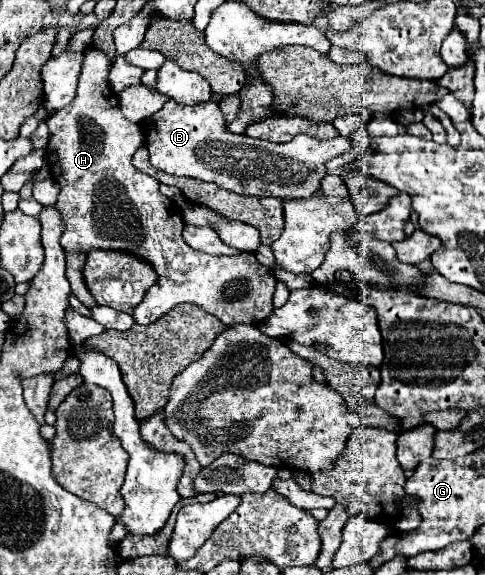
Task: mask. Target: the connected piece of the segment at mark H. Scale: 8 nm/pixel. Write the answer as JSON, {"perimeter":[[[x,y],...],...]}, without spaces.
{"perimeter":[[[87,48],[83,54],[81,76],[77,84],[75,100],[63,110],[51,114],[47,118],[49,126],[49,146],[47,146],[47,166],[51,170],[51,178],[59,182],[61,194],[55,204],[59,214],[63,216],[63,236],[61,246],[65,252],[89,252],[93,248],[111,248],[133,252],[135,256],[147,260],[155,266],[159,280],[145,294],[143,302],[135,308],[133,318],[137,324],[153,324],[159,316],[167,314],[171,308],[183,302],[193,302],[201,306],[205,312],[215,314],[225,326],[231,324],[259,324],[273,312],[273,294],[277,280],[271,270],[257,264],[251,252],[241,252],[239,256],[211,256],[205,252],[193,250],[183,240],[183,216],[173,200],[159,192],[159,182],[149,174],[143,174],[133,168],[131,156],[143,144],[141,126],[127,120],[119,108],[117,94],[109,86],[109,70],[111,60],[107,54],[97,48]]]}

